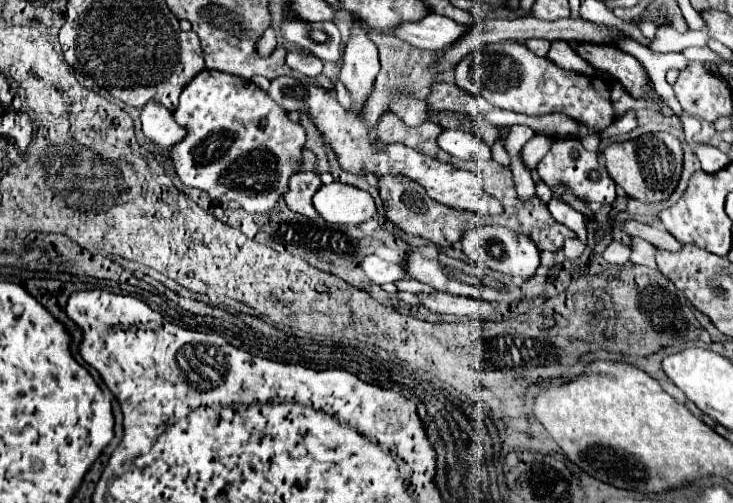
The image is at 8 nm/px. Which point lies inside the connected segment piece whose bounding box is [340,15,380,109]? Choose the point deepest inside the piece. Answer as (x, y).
(361, 66)

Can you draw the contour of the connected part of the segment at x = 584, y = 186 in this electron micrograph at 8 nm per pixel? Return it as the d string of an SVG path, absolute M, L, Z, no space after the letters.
M554 139L552 151L538 163L538 175L548 185L554 187L560 181L570 185L574 193L588 203L612 203L616 199L614 181L610 179L606 167L600 163L596 153L588 153L576 139Z

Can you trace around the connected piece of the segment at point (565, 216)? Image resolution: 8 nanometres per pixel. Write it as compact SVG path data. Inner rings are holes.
M552 199L552 201L547 204L547 207L556 221L560 221L562 225L570 227L572 231L576 231L576 233L578 233L578 239L586 245L586 241L588 241L588 239L586 239L586 219L584 219L582 213L574 211L570 205L564 205L564 203L558 201L558 199Z

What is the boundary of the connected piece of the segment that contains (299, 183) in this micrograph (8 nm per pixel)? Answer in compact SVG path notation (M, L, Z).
M294 173L292 179L288 181L288 193L284 193L284 201L288 205L290 211L306 215L310 219L318 217L314 205L312 205L312 197L314 193L320 189L322 181L318 177L318 173Z

